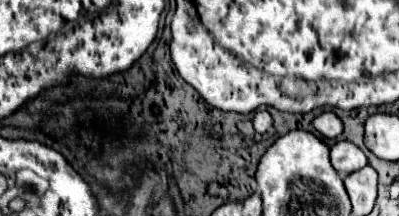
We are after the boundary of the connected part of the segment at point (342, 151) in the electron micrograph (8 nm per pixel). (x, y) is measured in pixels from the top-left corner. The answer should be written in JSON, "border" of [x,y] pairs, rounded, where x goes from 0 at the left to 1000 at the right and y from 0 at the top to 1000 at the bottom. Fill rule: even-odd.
{"border":[[[847,648],[827,694],[827,750],[837,759],[837,787],[852,815],[872,815],[877,796],[892,796],[922,759],[912,704],[892,685],[872,648]]]}

